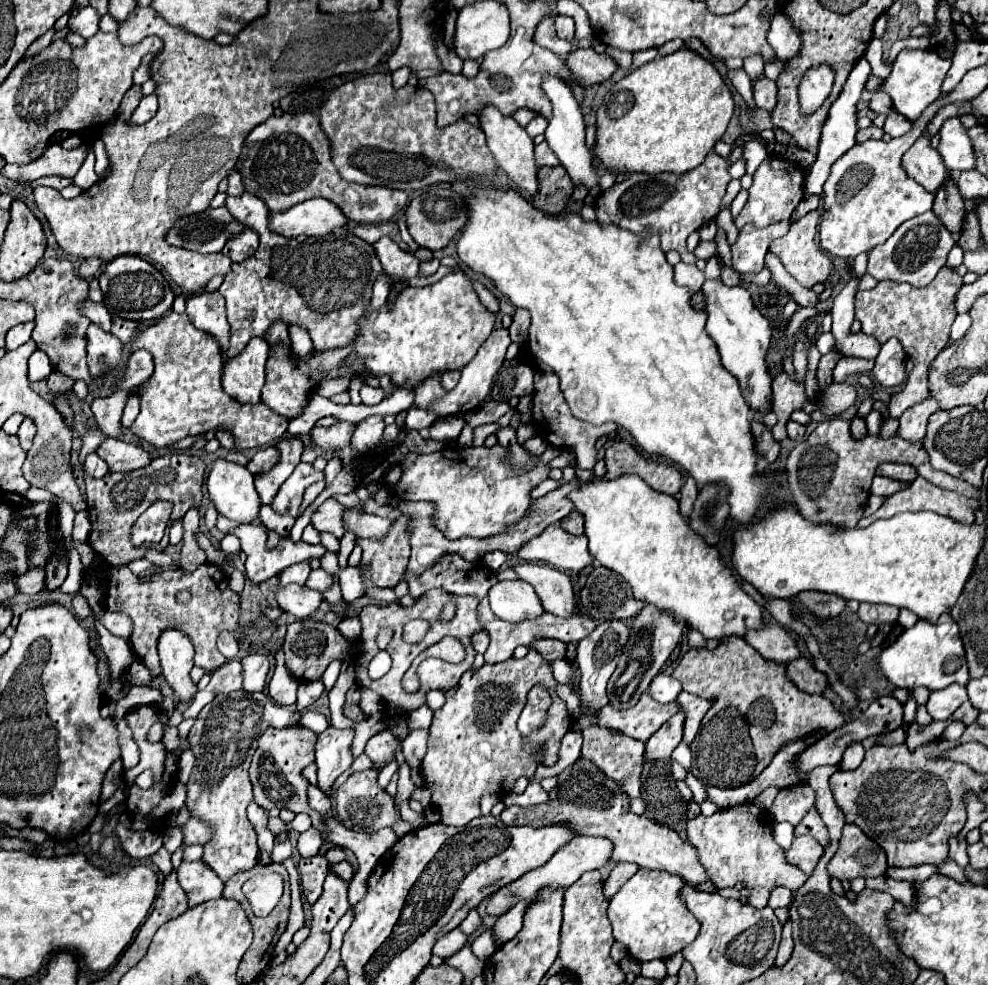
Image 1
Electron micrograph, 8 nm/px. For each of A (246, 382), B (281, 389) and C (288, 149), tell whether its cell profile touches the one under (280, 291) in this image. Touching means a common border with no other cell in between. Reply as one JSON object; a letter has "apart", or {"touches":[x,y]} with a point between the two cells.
{"A":{"touches":[246,346]},"B":{"touches":[332,349]},"C":{"touches":[260,199]}}

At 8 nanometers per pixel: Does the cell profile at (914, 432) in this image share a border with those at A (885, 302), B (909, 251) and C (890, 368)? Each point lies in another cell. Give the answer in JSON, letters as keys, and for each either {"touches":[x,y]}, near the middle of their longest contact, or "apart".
{"A":{"touches":[913,405]},"B":"apart","C":"apart"}

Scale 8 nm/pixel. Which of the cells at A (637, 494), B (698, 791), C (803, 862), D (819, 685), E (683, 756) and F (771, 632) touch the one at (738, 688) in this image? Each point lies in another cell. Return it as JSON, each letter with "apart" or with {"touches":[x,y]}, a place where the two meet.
{"A":{"touches":[731,637]},"B":{"touches":[697,777]},"C":"apart","D":{"touches":[796,686]},"E":{"touches":[691,757]},"F":{"touches":[762,655]}}

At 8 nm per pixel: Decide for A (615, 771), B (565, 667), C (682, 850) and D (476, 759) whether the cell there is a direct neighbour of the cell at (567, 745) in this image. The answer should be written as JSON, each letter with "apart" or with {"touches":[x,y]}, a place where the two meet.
{"A":{"touches":[581,743]},"B":"apart","C":{"touches":[567,767]},"D":{"touches":[558,754]}}

